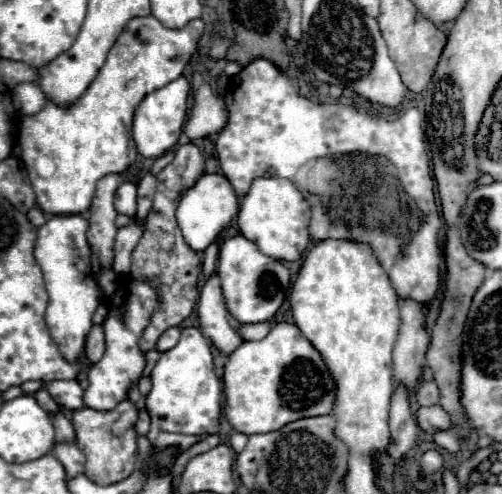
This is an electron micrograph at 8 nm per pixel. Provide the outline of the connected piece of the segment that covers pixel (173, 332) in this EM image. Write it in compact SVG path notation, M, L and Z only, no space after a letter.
M170 327L168 331L164 331L160 335L160 339L156 341L156 347L154 349L160 351L160 353L164 353L164 351L172 349L178 343L178 339L180 339L180 327Z

